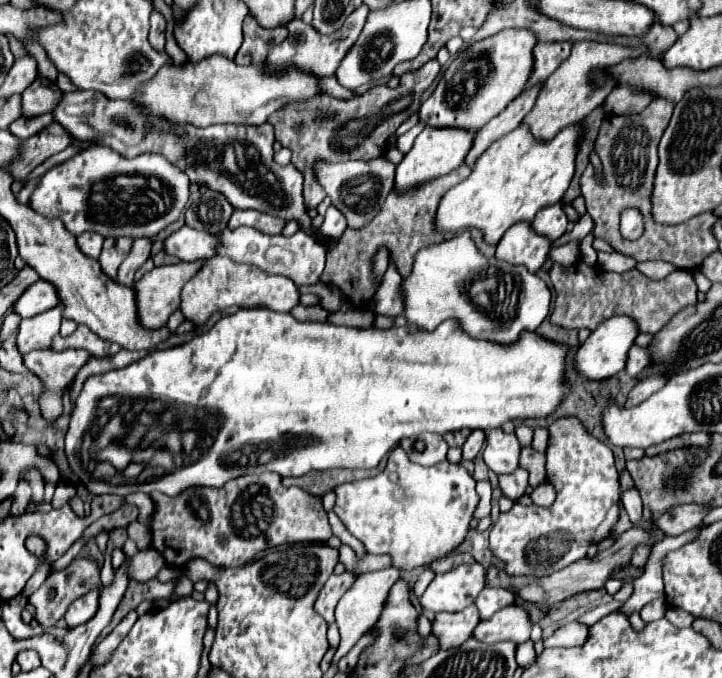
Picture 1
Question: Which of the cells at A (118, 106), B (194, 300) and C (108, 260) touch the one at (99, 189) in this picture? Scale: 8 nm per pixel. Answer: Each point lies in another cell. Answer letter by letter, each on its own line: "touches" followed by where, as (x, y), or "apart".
A: touches (145, 152)
B: apart
C: touches (119, 236)

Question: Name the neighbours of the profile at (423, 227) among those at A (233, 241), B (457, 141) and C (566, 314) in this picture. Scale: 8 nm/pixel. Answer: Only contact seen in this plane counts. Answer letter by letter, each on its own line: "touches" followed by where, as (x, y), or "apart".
A: touches (324, 265)
B: touches (428, 179)
C: apart

